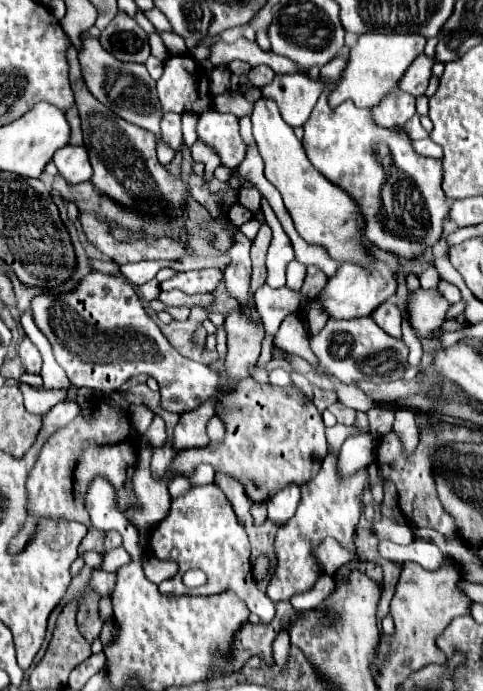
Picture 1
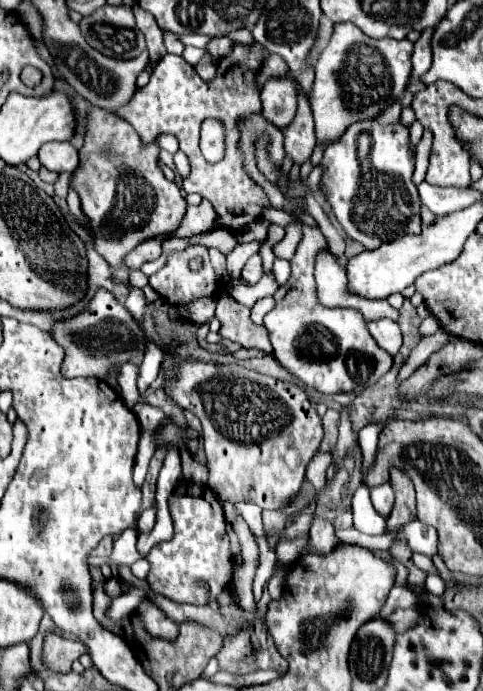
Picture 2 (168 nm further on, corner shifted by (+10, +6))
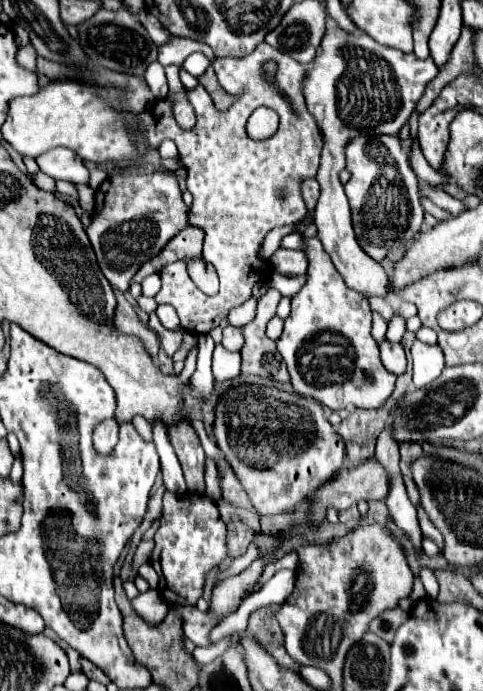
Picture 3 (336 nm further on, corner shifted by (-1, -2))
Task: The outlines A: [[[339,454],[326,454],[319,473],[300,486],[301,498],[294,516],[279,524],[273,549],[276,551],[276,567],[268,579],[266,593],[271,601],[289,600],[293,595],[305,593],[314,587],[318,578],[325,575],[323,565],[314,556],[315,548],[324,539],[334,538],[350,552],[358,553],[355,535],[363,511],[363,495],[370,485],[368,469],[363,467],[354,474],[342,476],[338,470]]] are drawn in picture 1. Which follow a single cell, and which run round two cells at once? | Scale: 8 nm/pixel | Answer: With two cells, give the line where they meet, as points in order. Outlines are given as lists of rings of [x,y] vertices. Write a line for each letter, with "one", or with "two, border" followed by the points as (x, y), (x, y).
A: one

